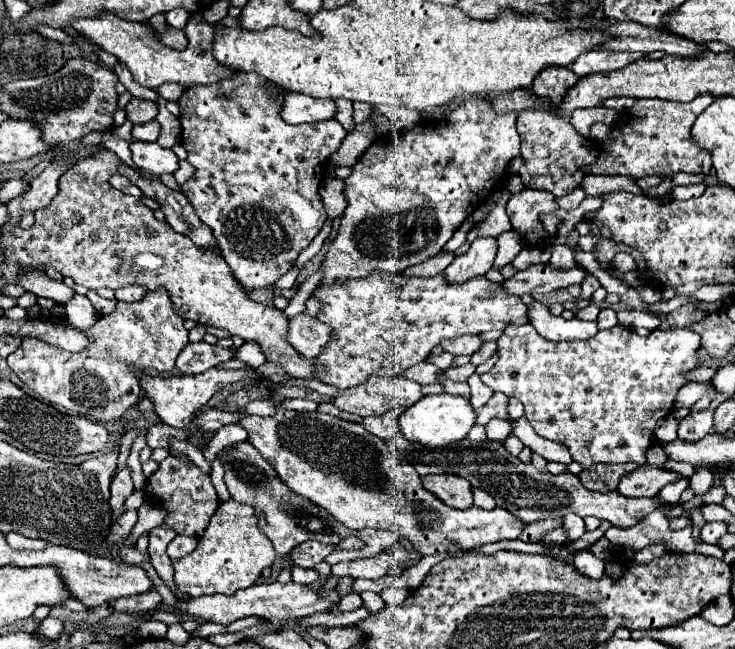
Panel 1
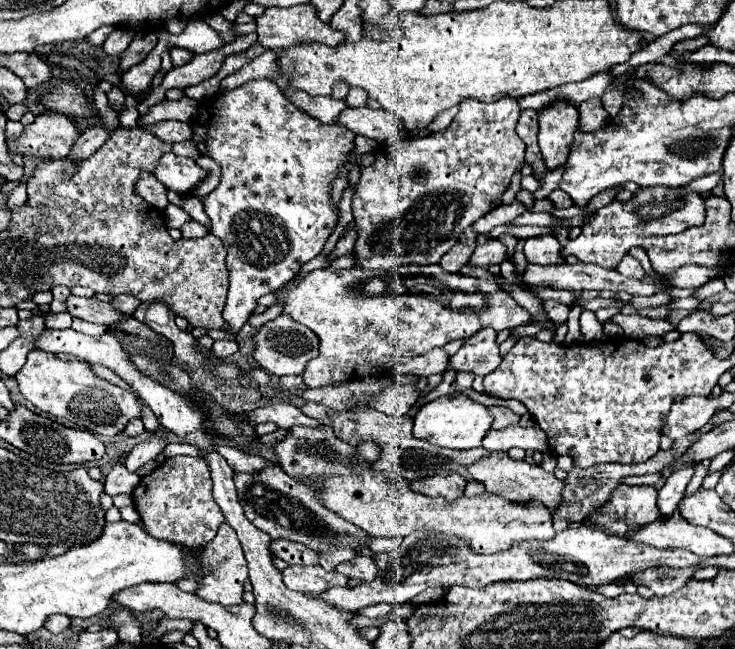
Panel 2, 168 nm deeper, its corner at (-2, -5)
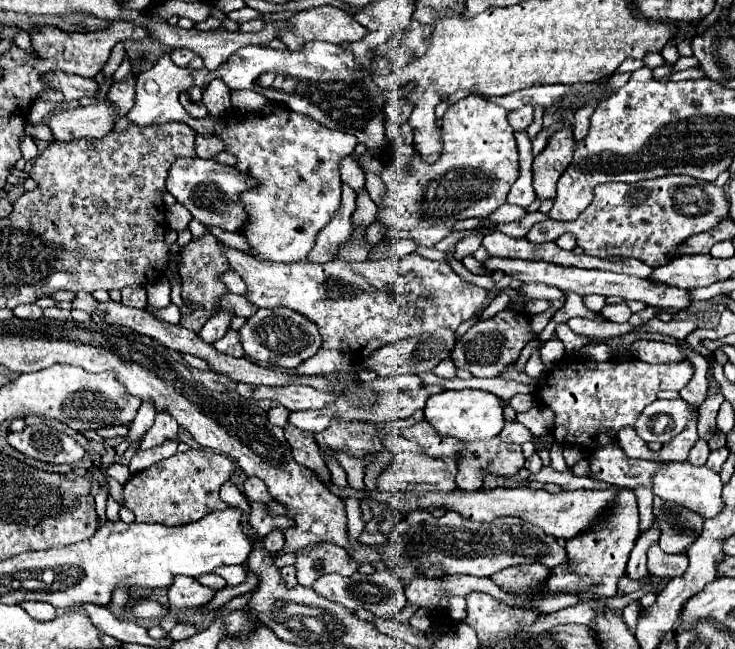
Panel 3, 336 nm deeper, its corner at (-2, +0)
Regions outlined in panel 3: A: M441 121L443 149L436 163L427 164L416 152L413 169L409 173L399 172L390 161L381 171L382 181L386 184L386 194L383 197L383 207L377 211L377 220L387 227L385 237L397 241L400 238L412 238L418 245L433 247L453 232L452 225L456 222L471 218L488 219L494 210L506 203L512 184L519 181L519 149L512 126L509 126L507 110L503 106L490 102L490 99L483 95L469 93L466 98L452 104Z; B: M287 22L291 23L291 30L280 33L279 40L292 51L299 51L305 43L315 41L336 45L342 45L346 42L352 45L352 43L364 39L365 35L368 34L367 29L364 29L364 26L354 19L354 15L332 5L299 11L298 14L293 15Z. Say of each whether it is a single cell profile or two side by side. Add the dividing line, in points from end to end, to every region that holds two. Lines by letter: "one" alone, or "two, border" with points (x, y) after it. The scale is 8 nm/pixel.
A: one
B: one

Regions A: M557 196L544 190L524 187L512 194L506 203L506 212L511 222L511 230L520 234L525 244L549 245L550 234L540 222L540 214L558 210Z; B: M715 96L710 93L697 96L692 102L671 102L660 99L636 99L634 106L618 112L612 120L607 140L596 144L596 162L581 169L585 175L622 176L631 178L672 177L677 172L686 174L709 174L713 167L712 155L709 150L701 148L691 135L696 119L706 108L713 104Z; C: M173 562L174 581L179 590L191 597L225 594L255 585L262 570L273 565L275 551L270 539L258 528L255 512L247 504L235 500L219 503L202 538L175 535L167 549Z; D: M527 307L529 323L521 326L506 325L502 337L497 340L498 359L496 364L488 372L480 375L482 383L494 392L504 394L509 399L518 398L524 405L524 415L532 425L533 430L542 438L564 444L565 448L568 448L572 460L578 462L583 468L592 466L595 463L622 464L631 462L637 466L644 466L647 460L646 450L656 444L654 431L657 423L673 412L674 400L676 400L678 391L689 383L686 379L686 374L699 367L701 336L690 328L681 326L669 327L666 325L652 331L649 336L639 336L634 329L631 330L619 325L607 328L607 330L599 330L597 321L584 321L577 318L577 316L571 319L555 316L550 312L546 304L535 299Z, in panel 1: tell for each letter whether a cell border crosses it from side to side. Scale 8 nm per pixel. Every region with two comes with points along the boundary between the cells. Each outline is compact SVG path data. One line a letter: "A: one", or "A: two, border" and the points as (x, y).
A: one
B: one
C: two, border (198, 539), (196, 547), (192, 551), (173, 562)
D: two, border (529, 322), (542, 336), (553, 340), (583, 339), (592, 336), (599, 330)

